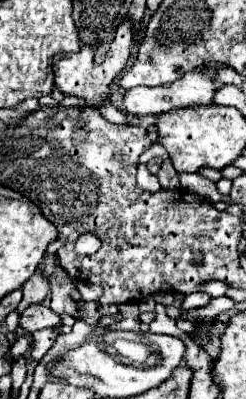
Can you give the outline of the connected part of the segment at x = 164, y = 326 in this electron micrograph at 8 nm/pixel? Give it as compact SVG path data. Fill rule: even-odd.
M156 305L156 319L148 325L150 333L168 333L168 335L174 335L174 337L180 337L184 335L184 331L180 331L174 323L174 319L170 319L166 315L166 307L164 305Z

